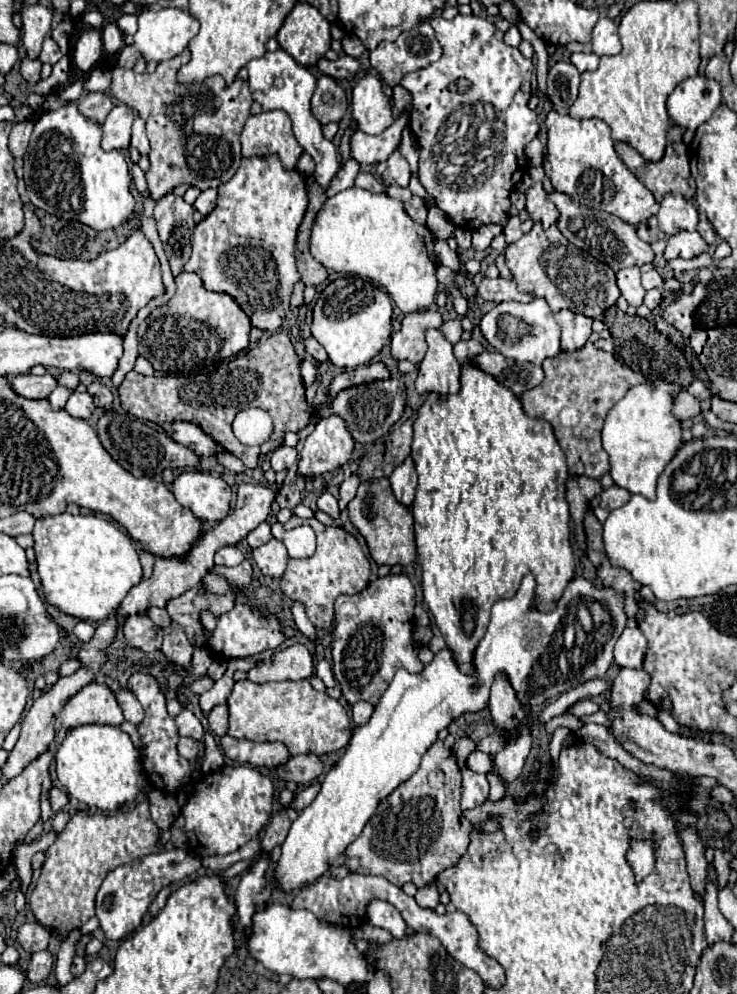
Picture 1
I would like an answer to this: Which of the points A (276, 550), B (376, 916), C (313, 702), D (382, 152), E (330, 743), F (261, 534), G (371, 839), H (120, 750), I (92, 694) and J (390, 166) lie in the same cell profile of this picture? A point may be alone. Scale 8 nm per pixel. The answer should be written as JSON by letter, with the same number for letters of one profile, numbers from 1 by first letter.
{"A":1,"B":2,"C":3,"D":4,"E":3,"F":5,"G":6,"H":7,"I":8,"J":9}

